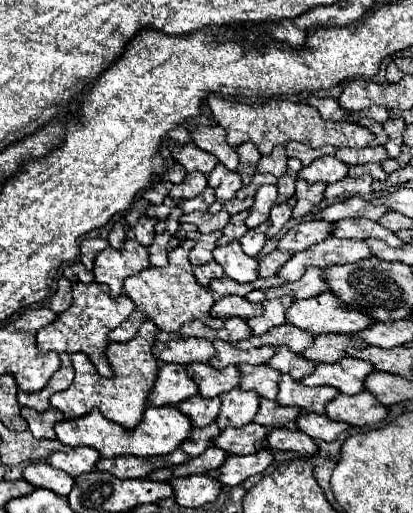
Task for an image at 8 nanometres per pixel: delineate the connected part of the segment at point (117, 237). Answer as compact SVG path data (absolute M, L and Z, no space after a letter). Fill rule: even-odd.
M115 224L115 228L109 232L109 244L113 248L123 248L123 242L125 242L125 234L127 234L127 226L123 224Z

